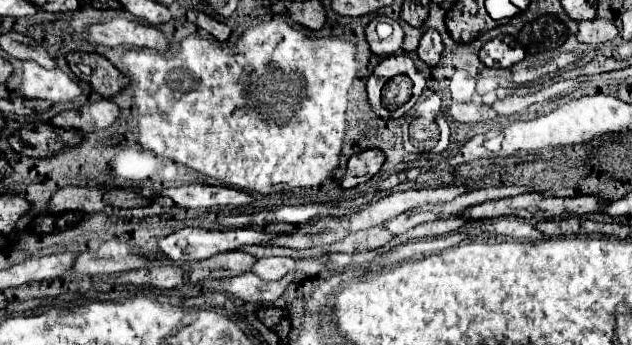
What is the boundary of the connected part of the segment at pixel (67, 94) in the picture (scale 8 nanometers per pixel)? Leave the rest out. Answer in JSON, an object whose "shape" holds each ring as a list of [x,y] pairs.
{"shape":[[[23,61],[23,81],[19,93],[25,99],[49,99],[71,103],[81,97],[81,87],[61,69],[43,69],[33,61]]]}

